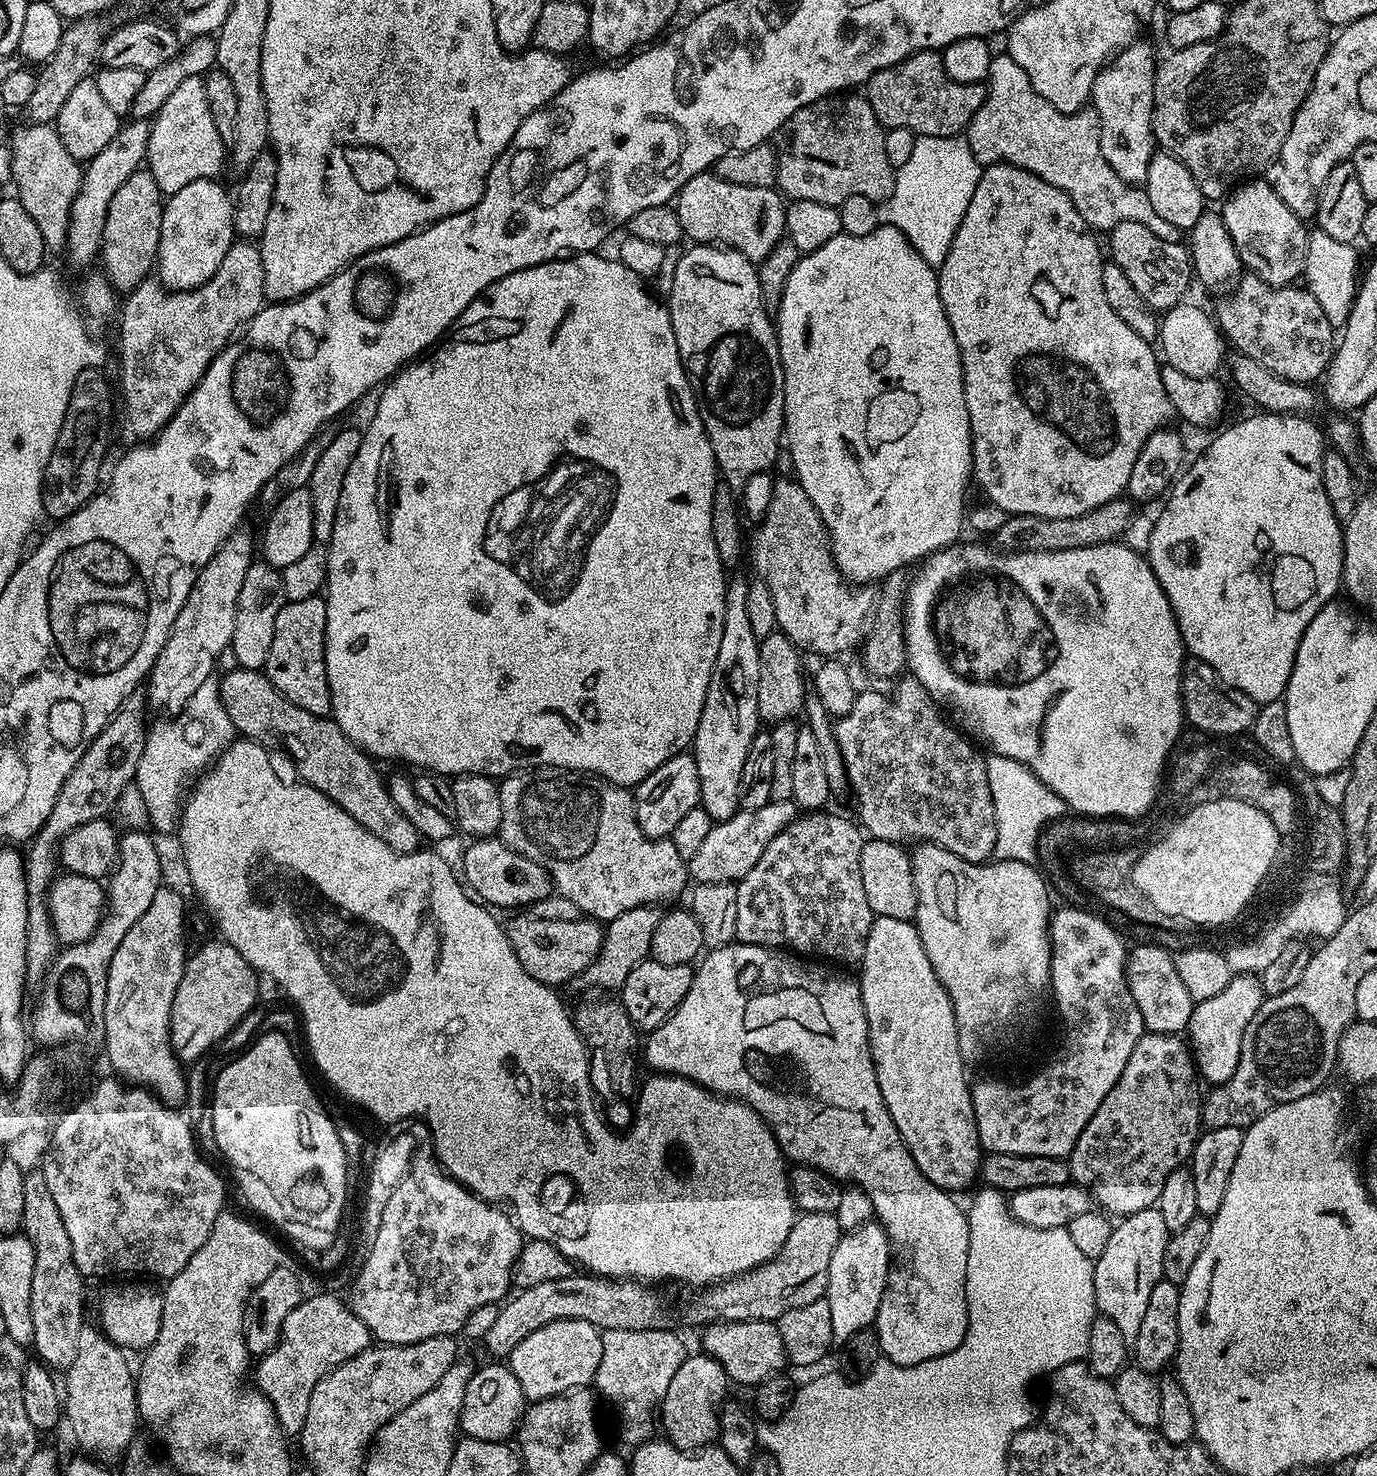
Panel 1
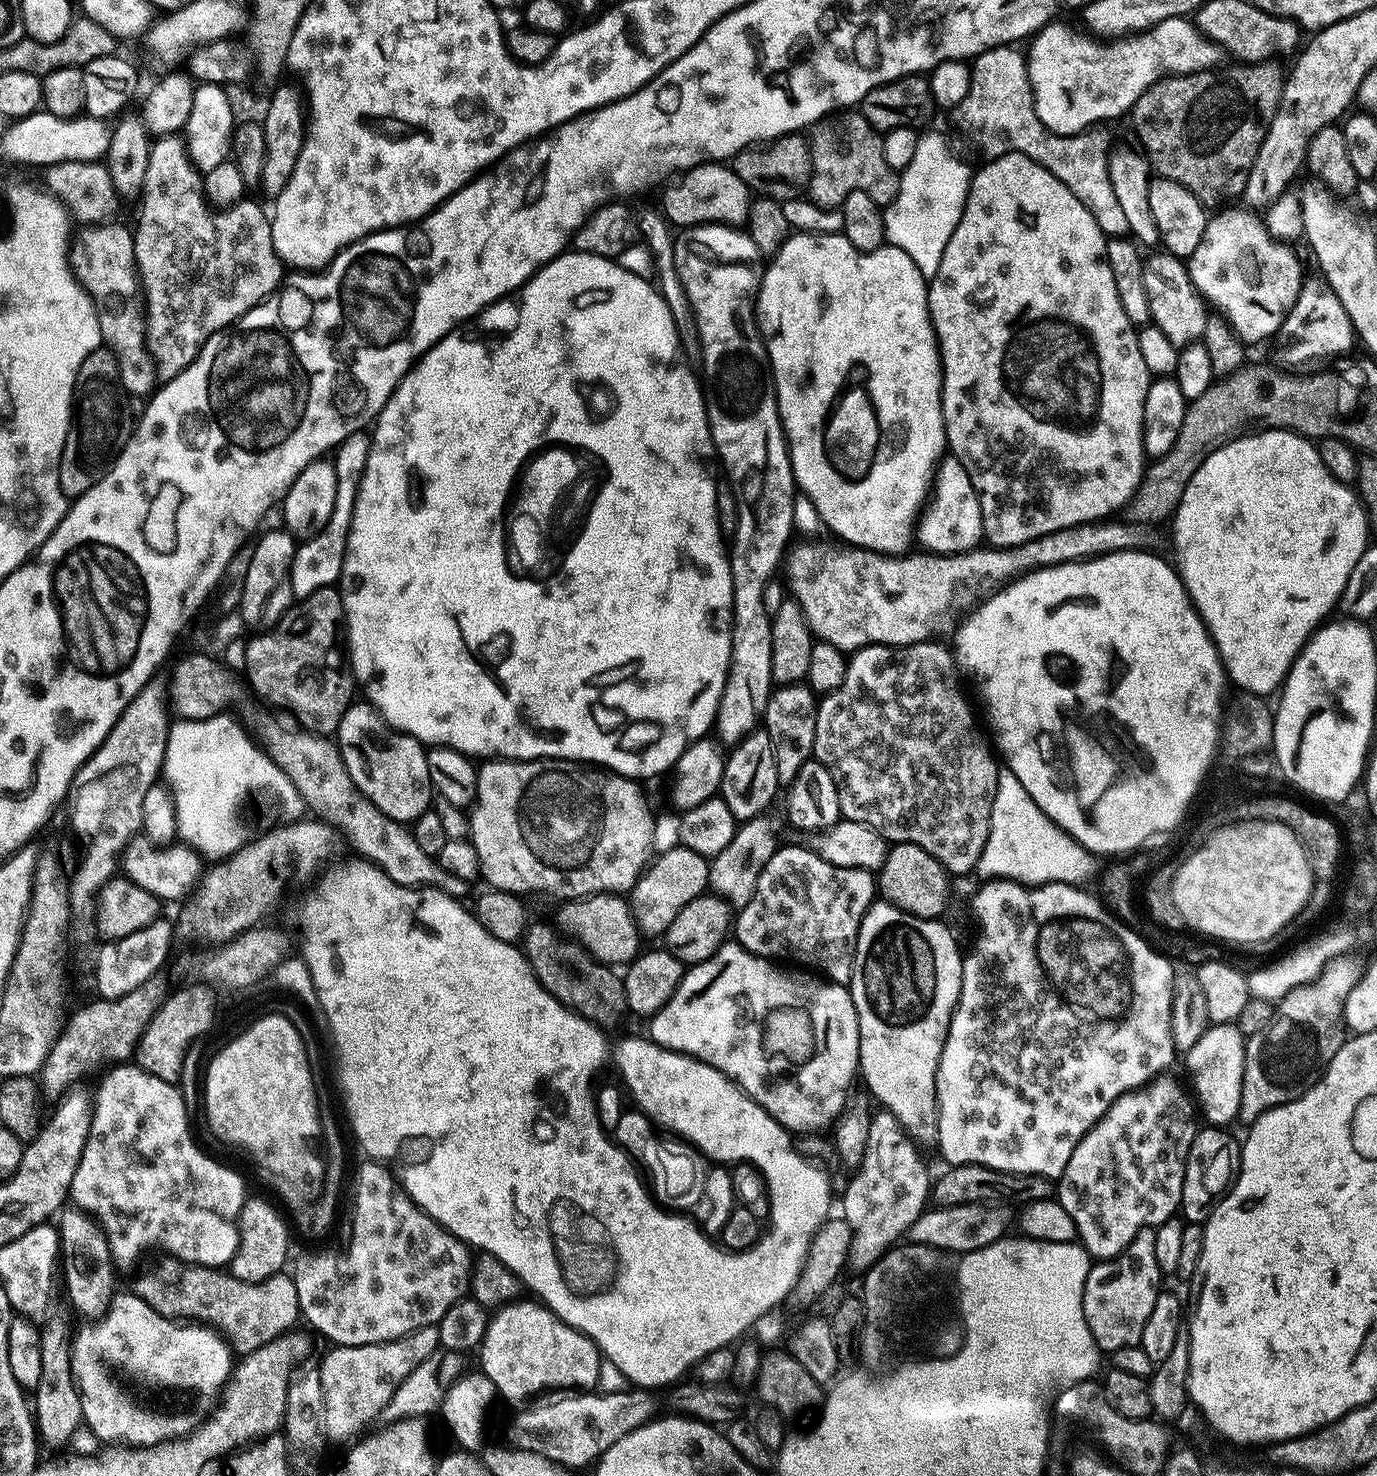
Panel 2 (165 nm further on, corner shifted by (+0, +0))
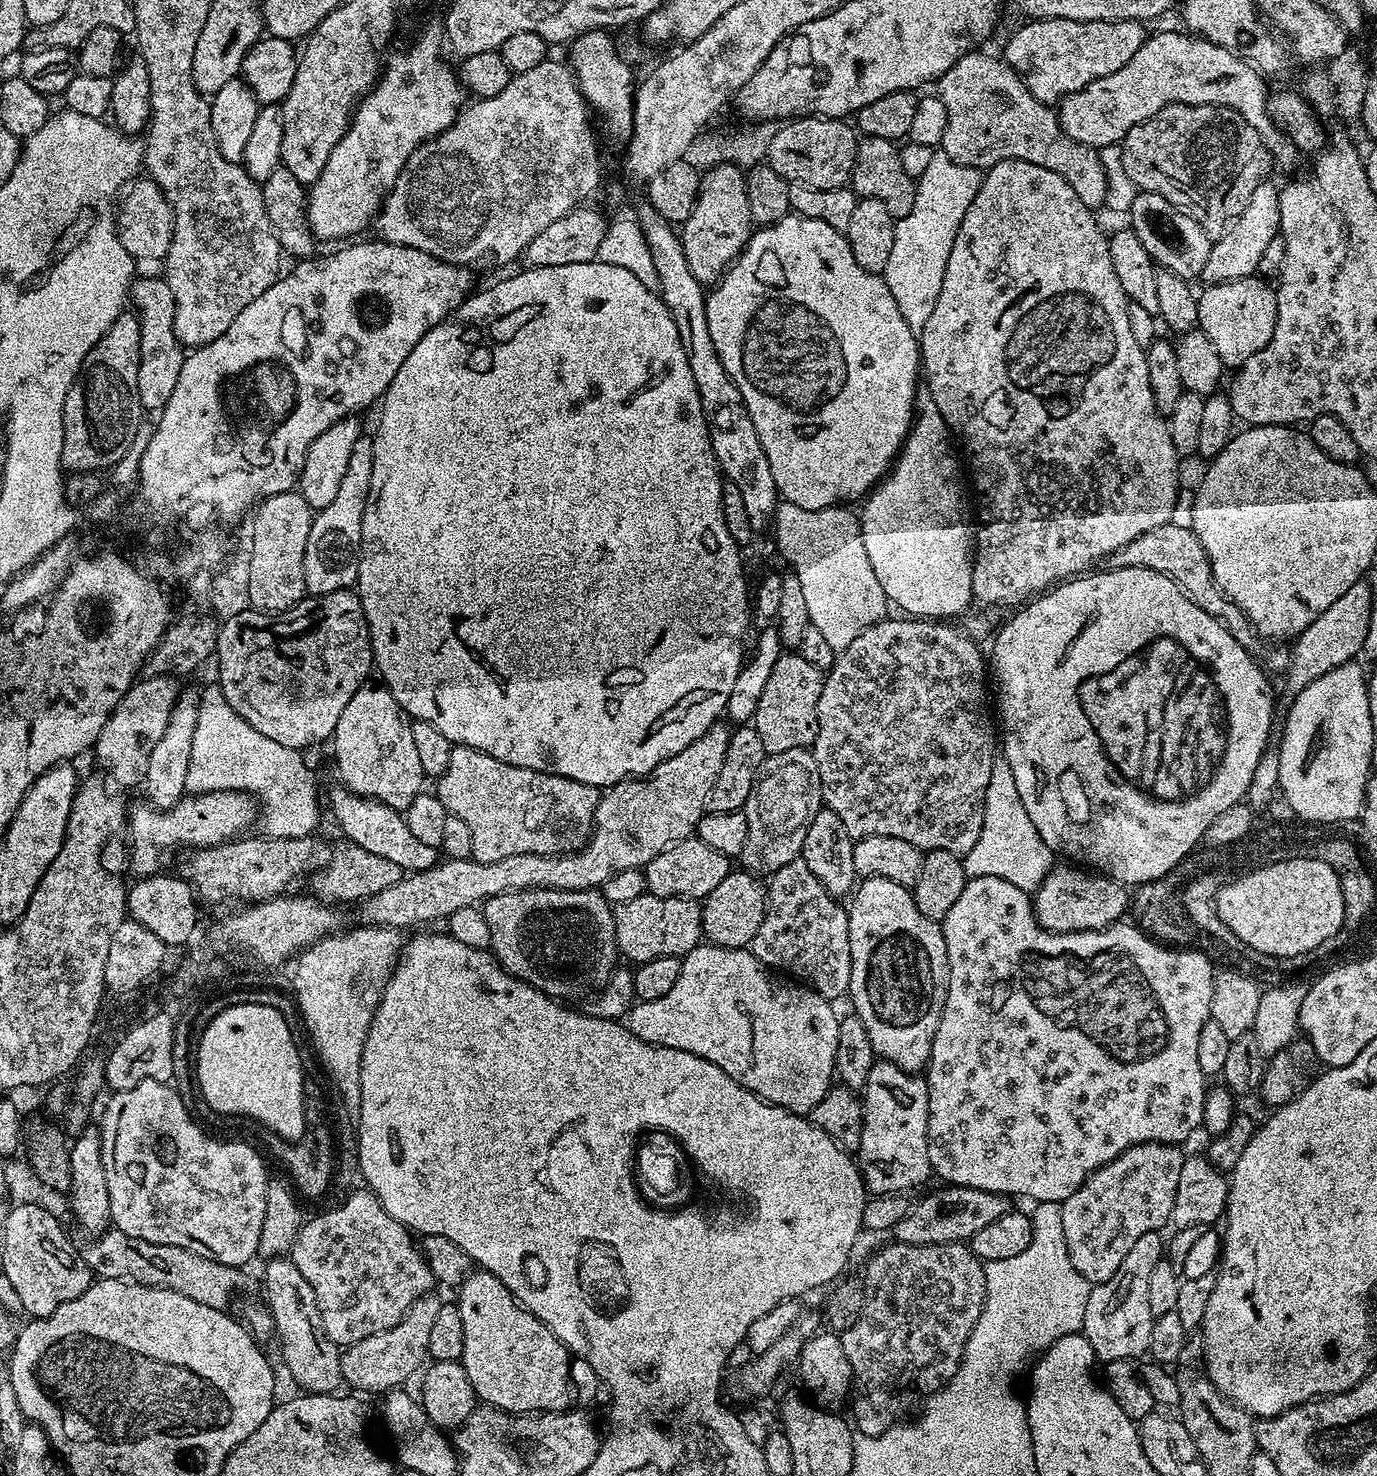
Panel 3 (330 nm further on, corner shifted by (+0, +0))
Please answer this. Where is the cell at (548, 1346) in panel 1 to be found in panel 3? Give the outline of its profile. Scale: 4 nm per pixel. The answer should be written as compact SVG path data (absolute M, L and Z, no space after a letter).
M483 1270L473 1271L458 1289L458 1296L464 1337L460 1360L466 1370L466 1378L470 1378L470 1386L474 1386L477 1397L485 1405L513 1414L535 1414L562 1412L573 1405L584 1406L584 1403L594 1401L598 1381L596 1371L584 1360L574 1359L567 1346L558 1342L548 1327L530 1314L497 1276Z

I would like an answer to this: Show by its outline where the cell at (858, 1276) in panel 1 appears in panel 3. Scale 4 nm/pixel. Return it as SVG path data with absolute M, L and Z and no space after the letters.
M877 1059L862 1089L858 1163L864 1186L872 1194L908 1194L911 1188L926 1183L928 1176L933 1175L928 1157L928 1081L923 1075L902 1070L888 1060Z

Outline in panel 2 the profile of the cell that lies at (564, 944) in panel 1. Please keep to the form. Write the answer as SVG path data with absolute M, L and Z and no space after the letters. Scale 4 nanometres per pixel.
M603 892L597 896L581 896L579 900L570 900L559 905L561 908L556 912L554 924L565 937L574 939L590 953L592 957L600 961L601 964L609 966L627 966L636 959L641 951L642 933L636 927L636 919L632 917L631 903L623 895Z

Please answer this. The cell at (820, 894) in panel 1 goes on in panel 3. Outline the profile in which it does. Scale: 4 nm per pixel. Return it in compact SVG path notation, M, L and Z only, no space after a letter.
M803 858L782 866L782 870L771 873L767 881L764 917L762 926L758 926L758 934L754 934L750 945L752 955L757 956L765 968L787 974L803 982L818 994L822 994L822 998L836 1002L839 1001L839 996L847 997L852 969L850 926L848 925L848 908L840 904L843 903L837 897L830 895L826 886L822 886L822 882L814 878L814 874L810 874L810 866L806 866Z

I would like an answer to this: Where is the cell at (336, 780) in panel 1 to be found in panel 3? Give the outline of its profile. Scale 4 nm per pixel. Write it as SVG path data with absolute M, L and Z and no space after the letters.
M174 676L137 679L110 714L102 734L96 739L94 753L101 766L121 784L121 789L143 785L146 766L150 766L150 754L162 739L166 726L170 726L170 716L182 691L180 684Z

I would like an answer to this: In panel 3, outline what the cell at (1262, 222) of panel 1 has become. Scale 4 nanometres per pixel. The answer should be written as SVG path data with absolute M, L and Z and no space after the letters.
M1247 276L1245 280L1231 280L1228 284L1210 284L1203 290L1205 292L1201 291L1198 296L1199 331L1204 332L1210 342L1214 342L1214 350L1218 350L1218 358L1222 358L1224 365L1235 370L1254 358L1254 354L1258 354L1258 350L1270 342L1276 321L1276 289L1267 279Z

